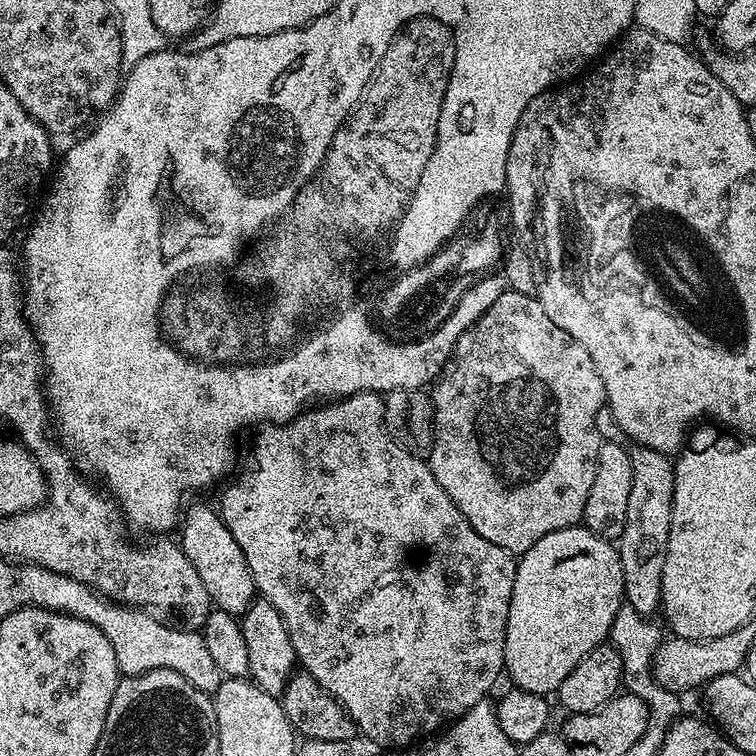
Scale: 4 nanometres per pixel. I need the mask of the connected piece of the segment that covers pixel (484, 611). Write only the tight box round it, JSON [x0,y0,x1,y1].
[218,392,517,750]

